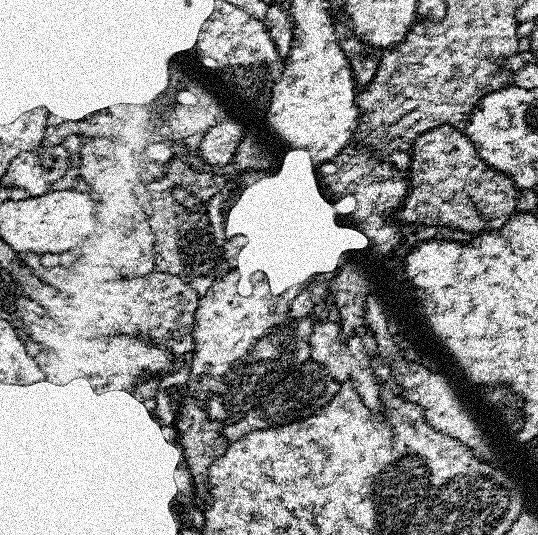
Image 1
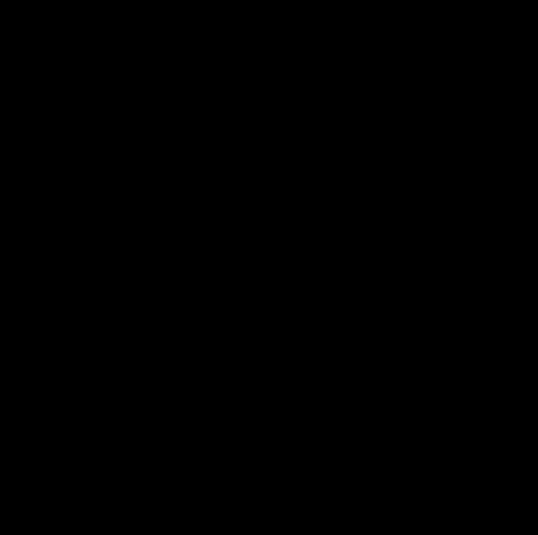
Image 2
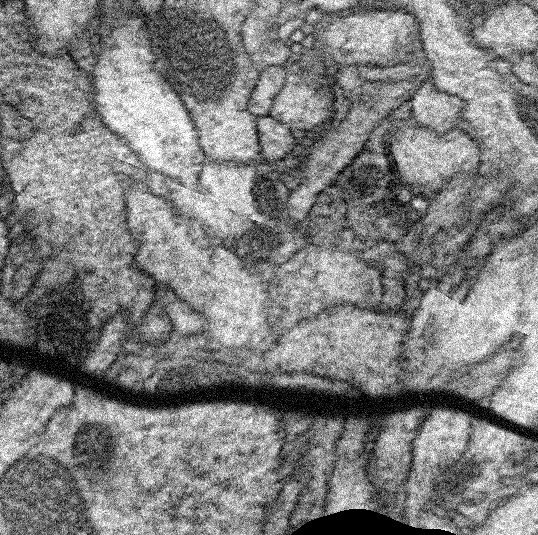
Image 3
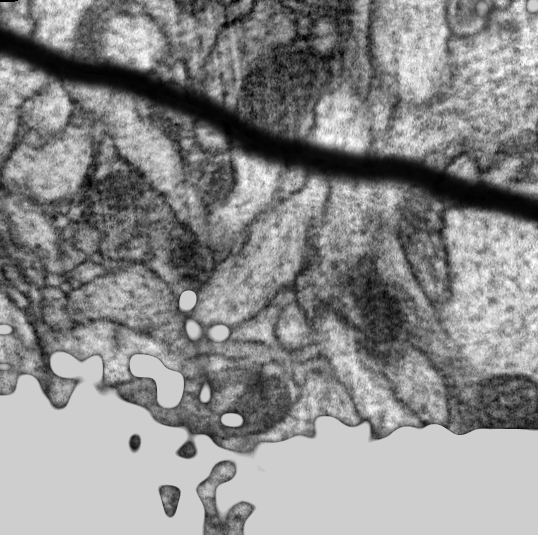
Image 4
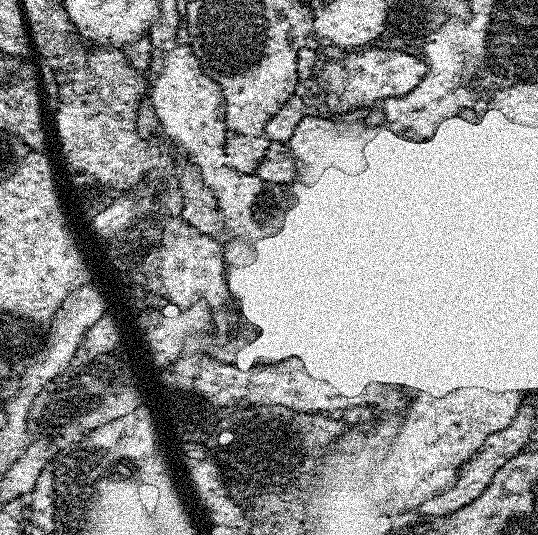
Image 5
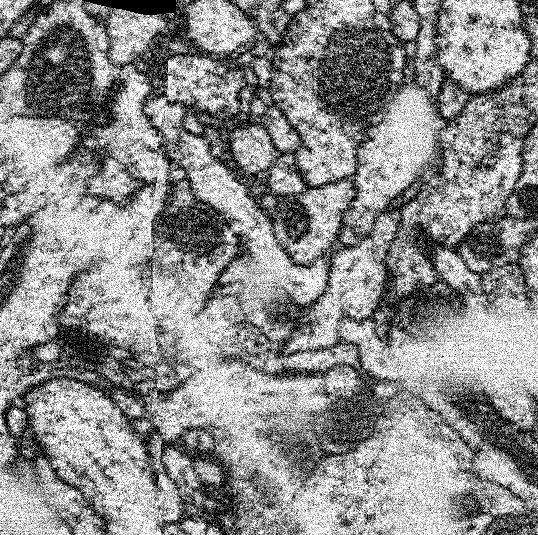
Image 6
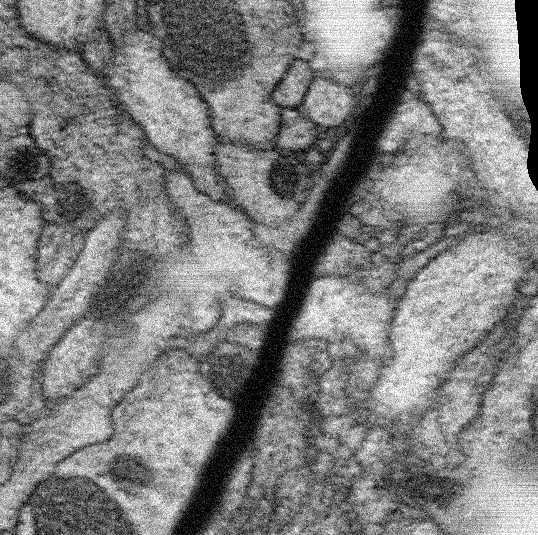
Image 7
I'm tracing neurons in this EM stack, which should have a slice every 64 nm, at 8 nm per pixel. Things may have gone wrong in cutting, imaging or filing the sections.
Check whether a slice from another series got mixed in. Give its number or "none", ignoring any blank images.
none

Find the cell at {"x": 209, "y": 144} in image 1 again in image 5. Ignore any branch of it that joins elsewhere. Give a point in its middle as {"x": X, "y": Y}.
{"x": 277, "y": 167}

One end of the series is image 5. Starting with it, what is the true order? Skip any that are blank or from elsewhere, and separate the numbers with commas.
5, 6, 7, 4, 3, 1

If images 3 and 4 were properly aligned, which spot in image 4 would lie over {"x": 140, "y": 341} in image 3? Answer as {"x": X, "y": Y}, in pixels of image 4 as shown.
{"x": 306, "y": 344}

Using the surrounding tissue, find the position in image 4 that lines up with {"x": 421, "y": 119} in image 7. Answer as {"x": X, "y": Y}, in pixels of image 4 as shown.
{"x": 18, "y": 164}

